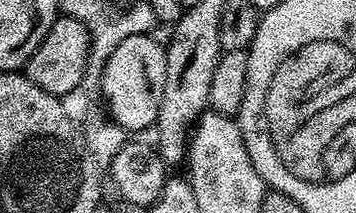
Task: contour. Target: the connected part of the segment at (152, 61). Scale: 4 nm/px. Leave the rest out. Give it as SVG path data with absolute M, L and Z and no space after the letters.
M153 34L124 37L112 52L112 57L101 64L102 95L106 98L109 118L125 131L135 133L145 127L153 128L158 121L160 105L164 97L166 76L166 49L154 40Z

